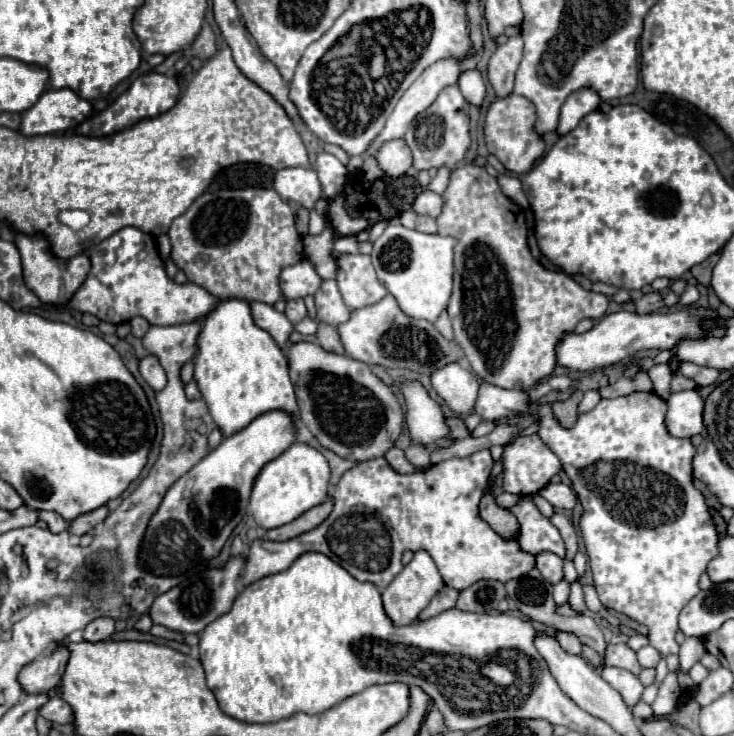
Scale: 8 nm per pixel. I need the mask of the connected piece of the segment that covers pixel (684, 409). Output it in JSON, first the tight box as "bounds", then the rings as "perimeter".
{"bounds":[666,390,704,438],"perimeter":[[[684,390],[670,394],[666,400],[666,430],[676,438],[692,438],[704,430],[702,410],[704,400],[696,390]]]}

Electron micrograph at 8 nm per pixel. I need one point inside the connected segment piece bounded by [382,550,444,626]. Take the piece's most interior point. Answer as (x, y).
(408, 594)

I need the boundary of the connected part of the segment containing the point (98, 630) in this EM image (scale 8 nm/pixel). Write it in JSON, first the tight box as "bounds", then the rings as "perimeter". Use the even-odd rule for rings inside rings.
{"bounds":[82,618,114,642],"perimeter":[[[100,618],[88,624],[88,628],[82,632],[82,640],[86,642],[102,642],[108,640],[114,632],[114,620],[112,618]]]}

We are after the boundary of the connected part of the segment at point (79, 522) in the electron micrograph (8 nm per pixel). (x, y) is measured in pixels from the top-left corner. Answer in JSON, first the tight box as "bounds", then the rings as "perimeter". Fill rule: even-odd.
{"bounds":[68,506,108,536],"perimeter":[[[106,506],[96,508],[96,510],[92,510],[92,512],[86,512],[86,514],[78,516],[78,518],[74,518],[74,520],[68,524],[68,532],[70,532],[70,534],[76,534],[76,536],[82,536],[82,534],[90,532],[96,524],[100,524],[100,522],[106,518],[106,514],[108,514],[108,508],[106,508]]]}

